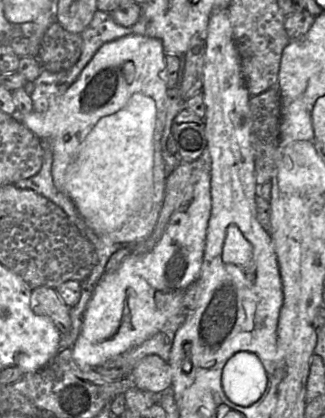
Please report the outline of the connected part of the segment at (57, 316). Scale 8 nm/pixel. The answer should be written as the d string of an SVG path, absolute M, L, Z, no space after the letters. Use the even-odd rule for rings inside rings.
M46 286L33 288L31 301L35 311L47 315L62 334L70 331L70 307L63 302L56 289Z

